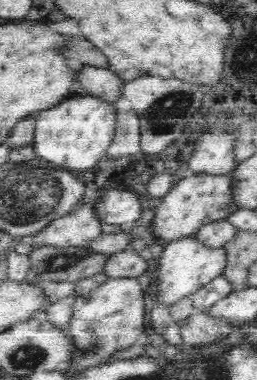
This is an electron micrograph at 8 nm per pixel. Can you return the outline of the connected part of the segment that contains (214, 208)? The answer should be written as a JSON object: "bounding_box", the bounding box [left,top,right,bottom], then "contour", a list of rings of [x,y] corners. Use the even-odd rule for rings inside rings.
{"bounding_box":[154,167,240,243],"contour":[[[232,167],[223,173],[208,173],[200,171],[191,176],[181,178],[163,196],[162,203],[155,211],[154,235],[167,243],[178,239],[180,235],[192,236],[196,230],[216,219],[227,219],[230,214],[238,212],[240,205],[234,198],[234,182],[238,178],[236,167]]]}

